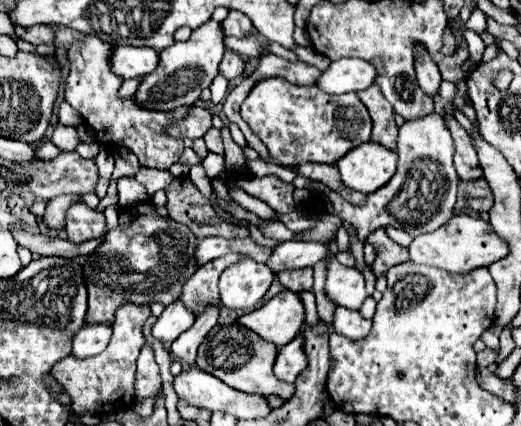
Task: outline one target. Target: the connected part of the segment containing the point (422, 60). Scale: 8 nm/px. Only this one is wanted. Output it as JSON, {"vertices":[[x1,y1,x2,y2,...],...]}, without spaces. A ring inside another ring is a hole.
{"vertices":[[416,44,416,48,414,48,414,68,416,68,416,78,418,78,420,88,428,96,436,96,440,80,442,80,440,78,440,70,432,62,430,54,426,52,426,48,422,44]]}

